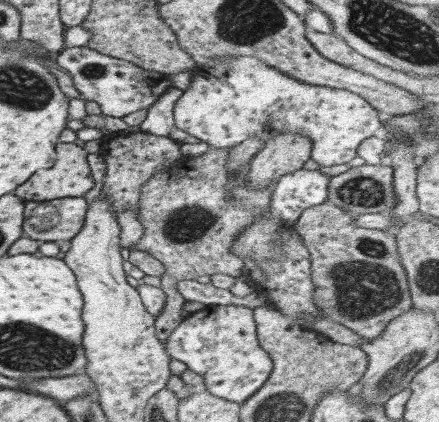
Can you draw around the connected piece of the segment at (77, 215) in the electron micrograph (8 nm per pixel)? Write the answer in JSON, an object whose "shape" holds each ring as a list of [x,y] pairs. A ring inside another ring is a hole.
{"shape":[[[85,197],[26,202],[24,235],[39,243],[73,240],[87,214]]]}

